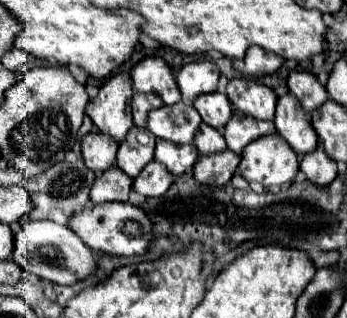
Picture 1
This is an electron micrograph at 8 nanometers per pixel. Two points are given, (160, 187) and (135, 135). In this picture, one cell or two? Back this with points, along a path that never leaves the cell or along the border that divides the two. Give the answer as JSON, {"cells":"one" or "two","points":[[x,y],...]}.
{"cells":"two","points":[[133,180],[136,179],[136,177],[142,172],[142,169],[144,169],[144,167],[146,167],[146,165],[148,165],[150,161],[155,160]]}

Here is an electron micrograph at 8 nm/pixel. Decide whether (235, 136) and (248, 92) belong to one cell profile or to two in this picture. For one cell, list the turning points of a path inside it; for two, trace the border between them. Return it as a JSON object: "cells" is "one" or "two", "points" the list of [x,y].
{"cells":"two","points":[[233,110],[239,111],[241,114],[253,117],[254,119],[259,119],[260,121],[273,121]]}

